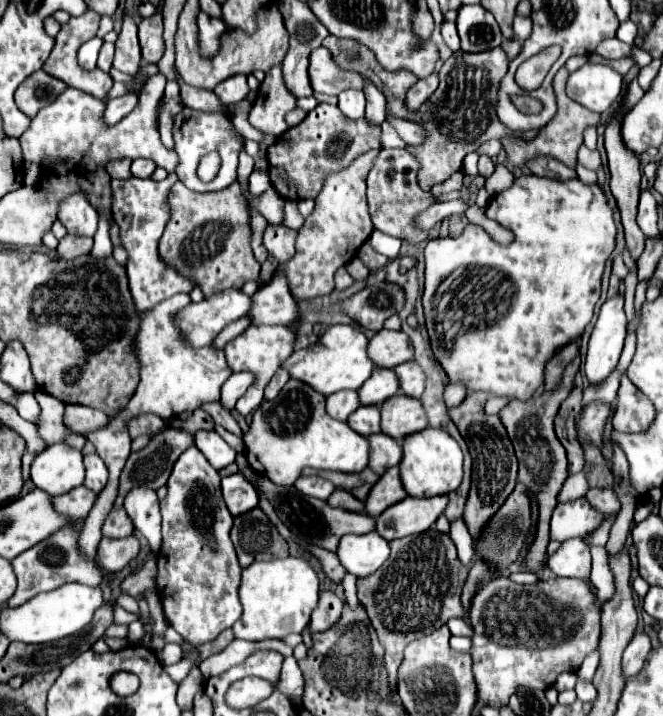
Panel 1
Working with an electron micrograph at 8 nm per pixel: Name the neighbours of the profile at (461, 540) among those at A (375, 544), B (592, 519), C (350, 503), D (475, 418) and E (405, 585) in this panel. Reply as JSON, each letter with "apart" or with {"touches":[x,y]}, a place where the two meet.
{"A":"apart","B":"apart","C":"apart","D":{"touches":[467,527]},"E":{"touches":[456,551]}}

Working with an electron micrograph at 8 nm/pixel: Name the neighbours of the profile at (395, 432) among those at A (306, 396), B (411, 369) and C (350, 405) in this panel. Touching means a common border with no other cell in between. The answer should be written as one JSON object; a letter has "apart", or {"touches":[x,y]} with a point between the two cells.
{"A":"apart","B":{"touches":[409,396]},"C":"apart"}

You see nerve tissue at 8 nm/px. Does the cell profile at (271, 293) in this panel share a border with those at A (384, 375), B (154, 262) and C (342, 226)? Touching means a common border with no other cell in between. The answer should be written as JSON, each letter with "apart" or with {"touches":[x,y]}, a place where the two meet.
{"A":"apart","B":"apart","C":{"touches":[288,287]}}

